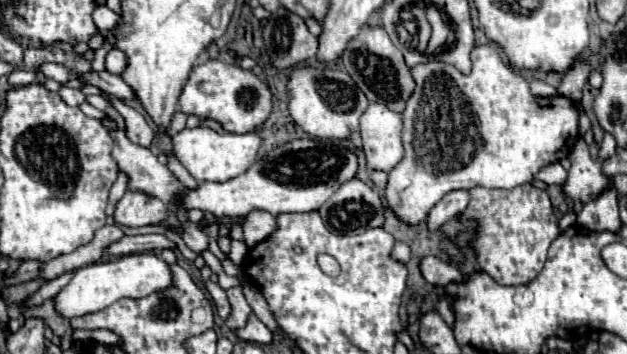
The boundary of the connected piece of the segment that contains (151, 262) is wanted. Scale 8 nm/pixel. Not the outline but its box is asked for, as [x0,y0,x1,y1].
[56,254,170,318]

